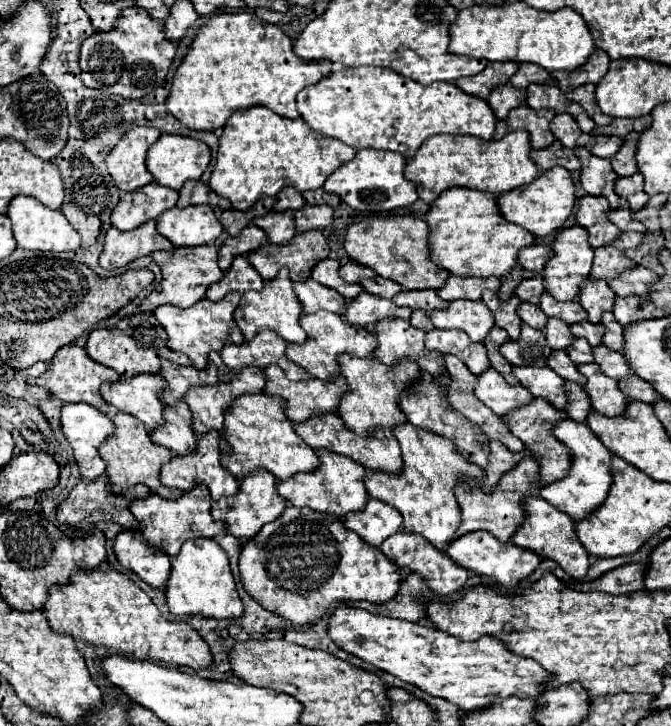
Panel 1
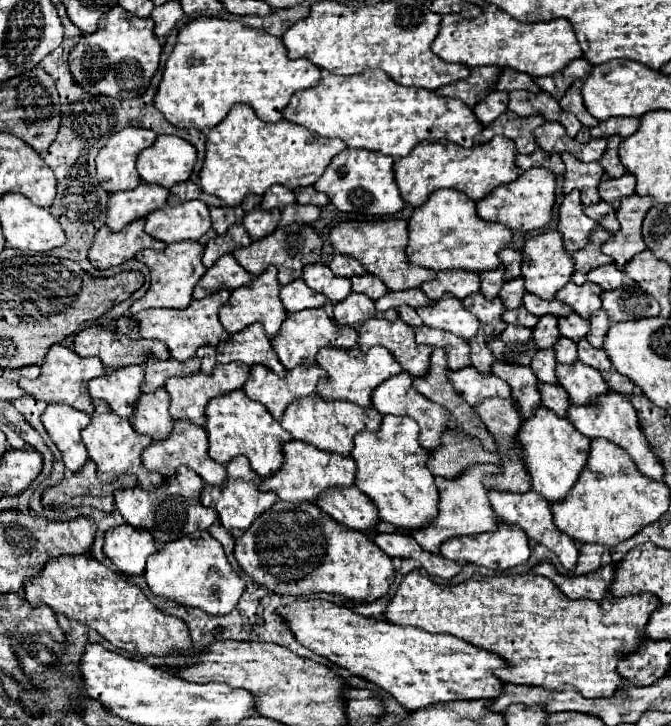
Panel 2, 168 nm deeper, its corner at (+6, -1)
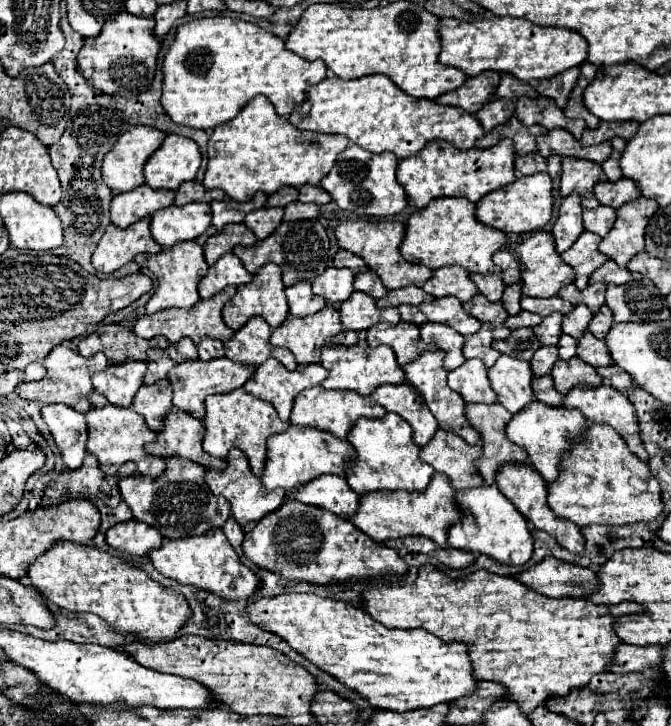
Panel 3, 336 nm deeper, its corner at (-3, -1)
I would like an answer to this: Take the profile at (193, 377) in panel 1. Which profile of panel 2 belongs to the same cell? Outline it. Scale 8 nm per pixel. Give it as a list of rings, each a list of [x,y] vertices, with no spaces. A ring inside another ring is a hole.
[[[150,358],[144,366],[144,384],[142,384],[142,392],[154,392],[164,388],[166,380],[172,376],[182,376],[182,364],[176,362],[174,358],[170,360],[158,360],[158,358]]]

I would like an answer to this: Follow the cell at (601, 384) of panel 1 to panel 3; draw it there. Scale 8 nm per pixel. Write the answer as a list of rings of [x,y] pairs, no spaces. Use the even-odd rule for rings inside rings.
[[[573,356],[571,360],[557,360],[555,368],[551,370],[551,378],[555,382],[557,392],[561,394],[569,392],[573,386],[579,386],[579,384],[587,384],[587,386],[603,384],[603,378],[597,374],[597,370],[585,364],[577,356]]]

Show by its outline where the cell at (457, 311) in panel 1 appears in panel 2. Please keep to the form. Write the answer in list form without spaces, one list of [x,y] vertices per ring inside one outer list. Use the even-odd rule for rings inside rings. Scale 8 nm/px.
[[[442,296],[436,304],[416,308],[416,312],[426,326],[452,332],[464,340],[474,338],[480,328],[478,320],[474,320],[474,314],[466,312],[462,302],[454,296]]]

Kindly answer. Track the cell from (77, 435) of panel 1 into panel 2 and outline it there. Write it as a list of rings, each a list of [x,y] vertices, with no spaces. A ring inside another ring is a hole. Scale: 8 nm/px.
[[[50,404],[42,414],[42,424],[62,452],[66,468],[78,472],[88,462],[88,452],[80,432],[90,424],[90,416],[76,408],[66,408],[64,404]]]

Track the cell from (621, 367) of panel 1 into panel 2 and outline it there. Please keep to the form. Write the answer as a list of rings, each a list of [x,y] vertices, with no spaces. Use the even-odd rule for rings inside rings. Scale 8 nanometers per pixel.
[[[582,338],[582,340],[578,342],[578,358],[580,358],[584,364],[588,364],[588,366],[600,370],[600,372],[612,370],[612,362],[608,360],[608,354],[606,354],[604,350],[598,350],[598,348],[590,346],[586,338]]]

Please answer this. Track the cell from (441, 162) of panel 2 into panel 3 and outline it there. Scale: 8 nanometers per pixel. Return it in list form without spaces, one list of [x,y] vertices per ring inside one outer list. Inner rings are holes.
[[[503,138],[497,146],[479,150],[457,150],[451,148],[447,142],[431,142],[423,150],[419,150],[415,156],[405,158],[399,162],[397,168],[397,180],[407,192],[407,202],[415,208],[425,208],[431,200],[443,198],[443,196],[463,196],[469,202],[479,202],[485,194],[499,190],[507,184],[511,184],[515,176],[515,150],[513,142],[509,138]]]

